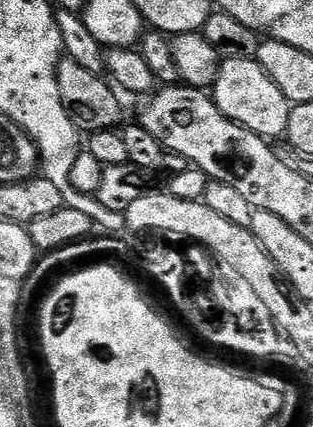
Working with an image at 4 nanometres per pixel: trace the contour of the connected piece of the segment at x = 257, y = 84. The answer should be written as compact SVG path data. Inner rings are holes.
M223 58L212 88L212 98L224 117L252 129L252 133L271 141L277 140L277 135L278 138L285 136L292 104L286 100L284 93L280 93L280 89L276 89L276 81L272 81L268 73L264 73L257 58Z

